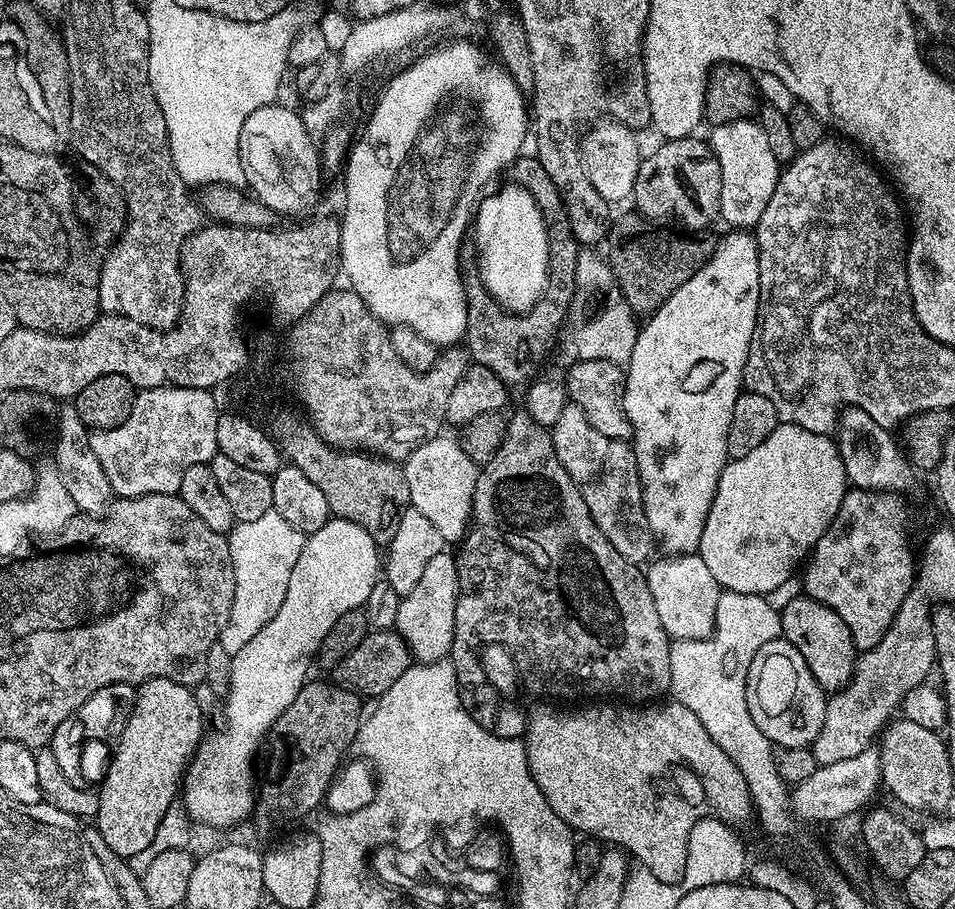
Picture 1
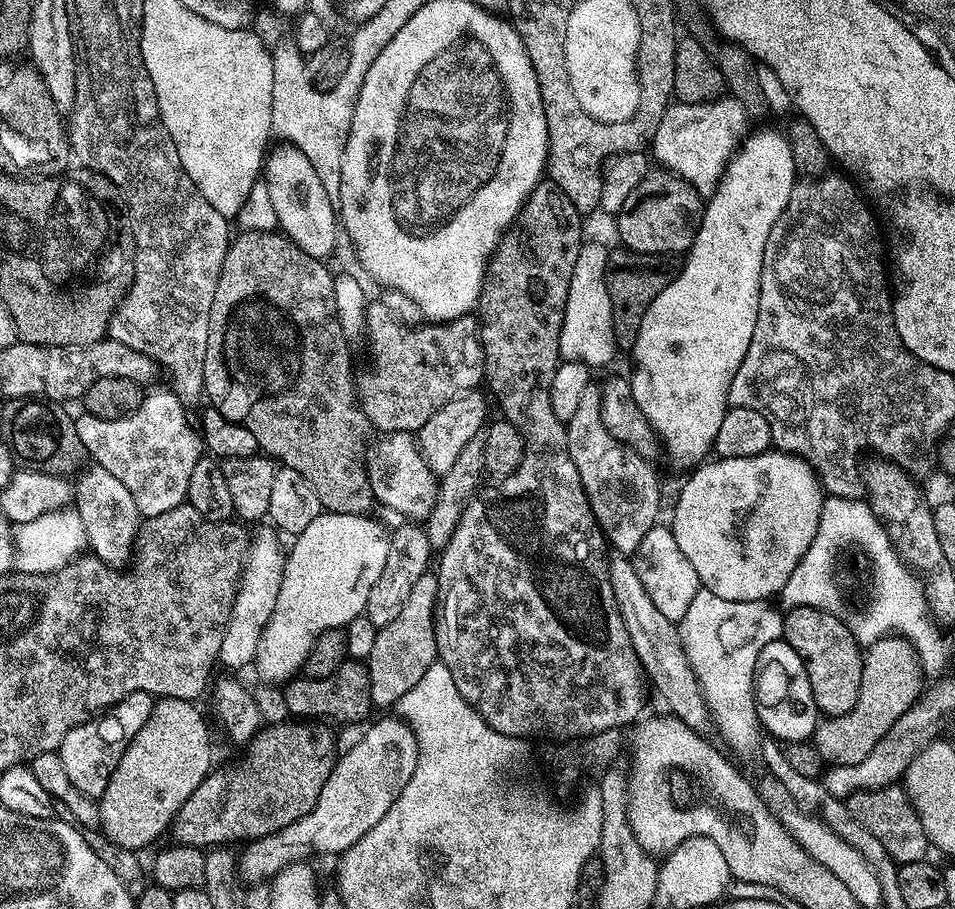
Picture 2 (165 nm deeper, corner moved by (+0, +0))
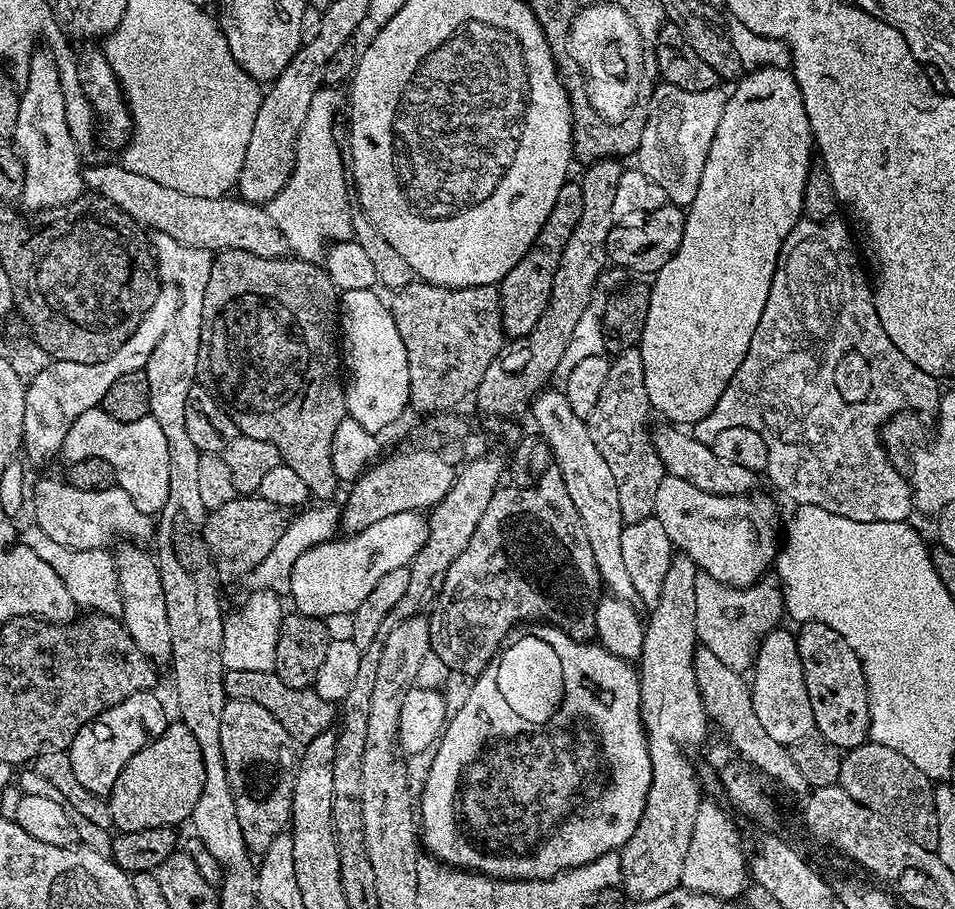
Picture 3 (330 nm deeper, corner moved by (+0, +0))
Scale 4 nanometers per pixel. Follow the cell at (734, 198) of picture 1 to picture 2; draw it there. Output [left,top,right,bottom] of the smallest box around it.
[651,94,750,198]

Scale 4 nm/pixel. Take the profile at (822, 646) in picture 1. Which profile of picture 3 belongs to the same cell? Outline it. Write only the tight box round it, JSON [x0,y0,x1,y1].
[795,620,870,750]

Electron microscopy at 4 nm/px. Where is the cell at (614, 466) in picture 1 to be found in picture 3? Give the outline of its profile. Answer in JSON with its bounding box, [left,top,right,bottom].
[586,347,664,524]

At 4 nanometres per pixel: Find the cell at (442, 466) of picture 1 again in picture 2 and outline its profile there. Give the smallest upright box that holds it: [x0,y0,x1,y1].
[366,432,438,522]

